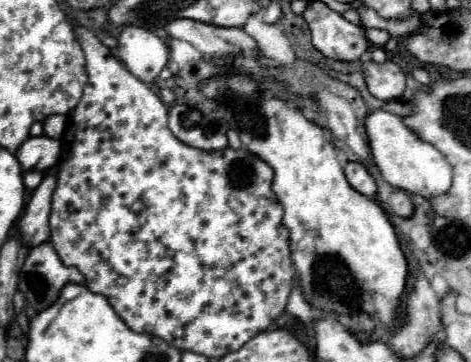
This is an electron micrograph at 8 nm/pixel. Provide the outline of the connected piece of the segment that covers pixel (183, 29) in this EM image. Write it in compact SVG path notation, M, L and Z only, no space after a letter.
M172 20L164 26L172 38L186 40L198 48L204 56L222 54L244 54L258 56L258 48L252 36L242 28L218 28L214 24L202 24L198 20Z

